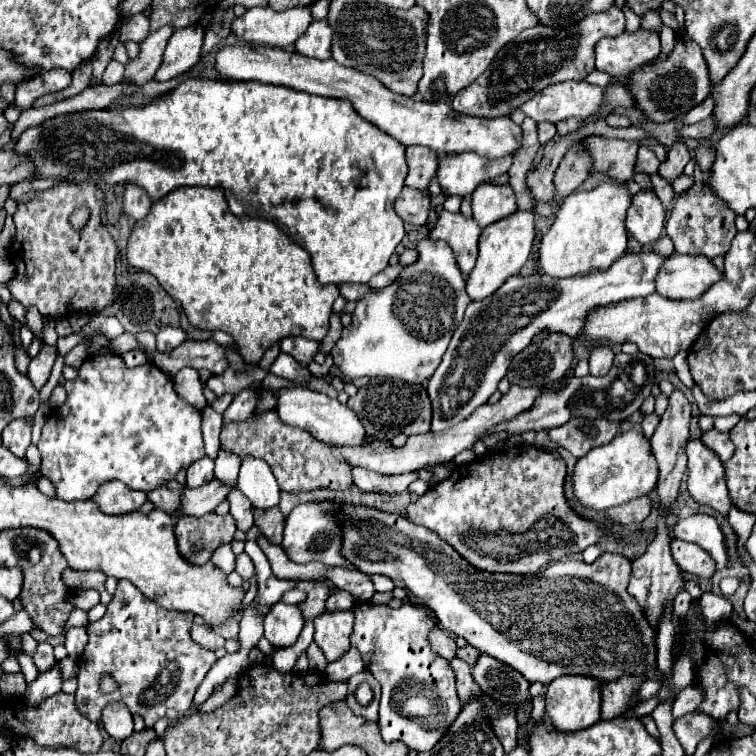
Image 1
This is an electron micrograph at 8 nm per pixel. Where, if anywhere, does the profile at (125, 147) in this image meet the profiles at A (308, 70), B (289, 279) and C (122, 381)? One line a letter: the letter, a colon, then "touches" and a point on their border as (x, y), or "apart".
A: touches (323, 96)
B: touches (256, 217)
C: apart

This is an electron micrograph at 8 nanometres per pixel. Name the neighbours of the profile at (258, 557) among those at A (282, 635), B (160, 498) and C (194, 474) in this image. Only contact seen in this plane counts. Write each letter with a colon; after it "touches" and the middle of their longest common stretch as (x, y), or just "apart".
A: touches (272, 606)
B: apart
C: apart

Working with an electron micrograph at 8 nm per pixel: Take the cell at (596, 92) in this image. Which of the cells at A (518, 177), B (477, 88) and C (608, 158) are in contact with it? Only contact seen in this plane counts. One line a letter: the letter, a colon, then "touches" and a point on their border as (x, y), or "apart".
A: touches (532, 119)
B: touches (548, 86)
C: apart

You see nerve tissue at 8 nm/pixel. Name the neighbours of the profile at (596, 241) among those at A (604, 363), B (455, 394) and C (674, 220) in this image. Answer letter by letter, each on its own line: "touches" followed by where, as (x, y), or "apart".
A: apart
B: touches (583, 273)
C: apart

